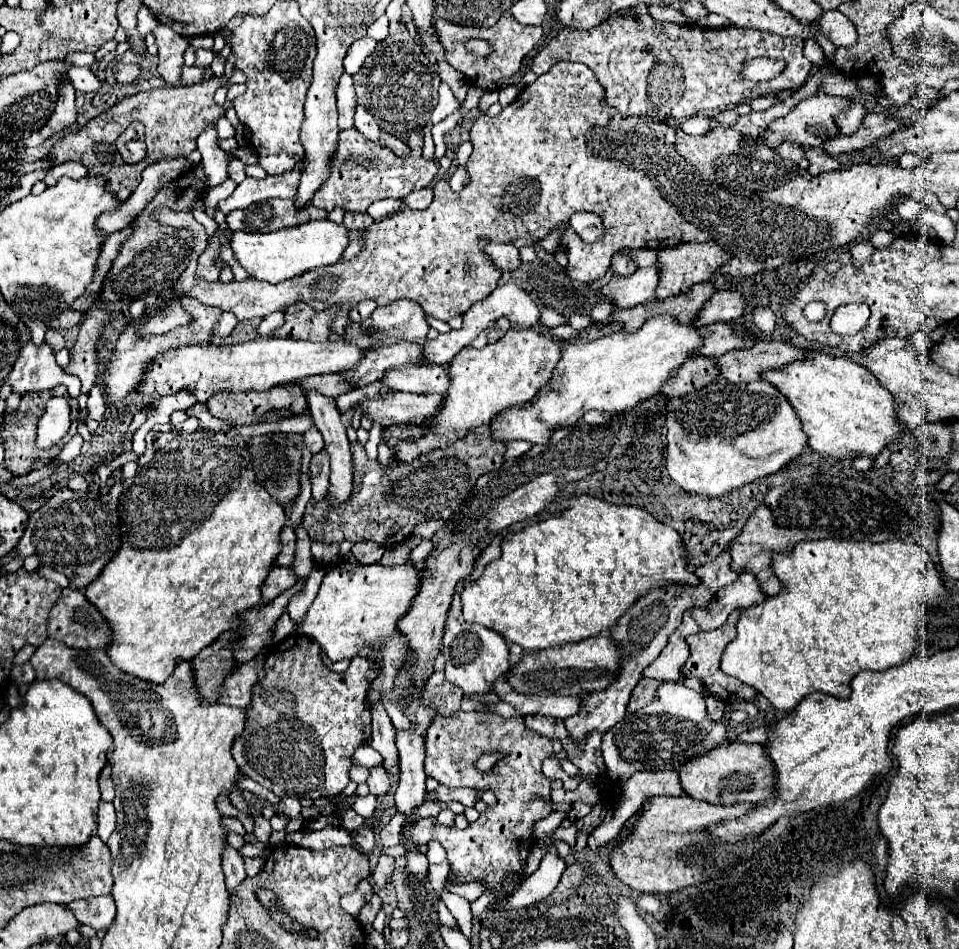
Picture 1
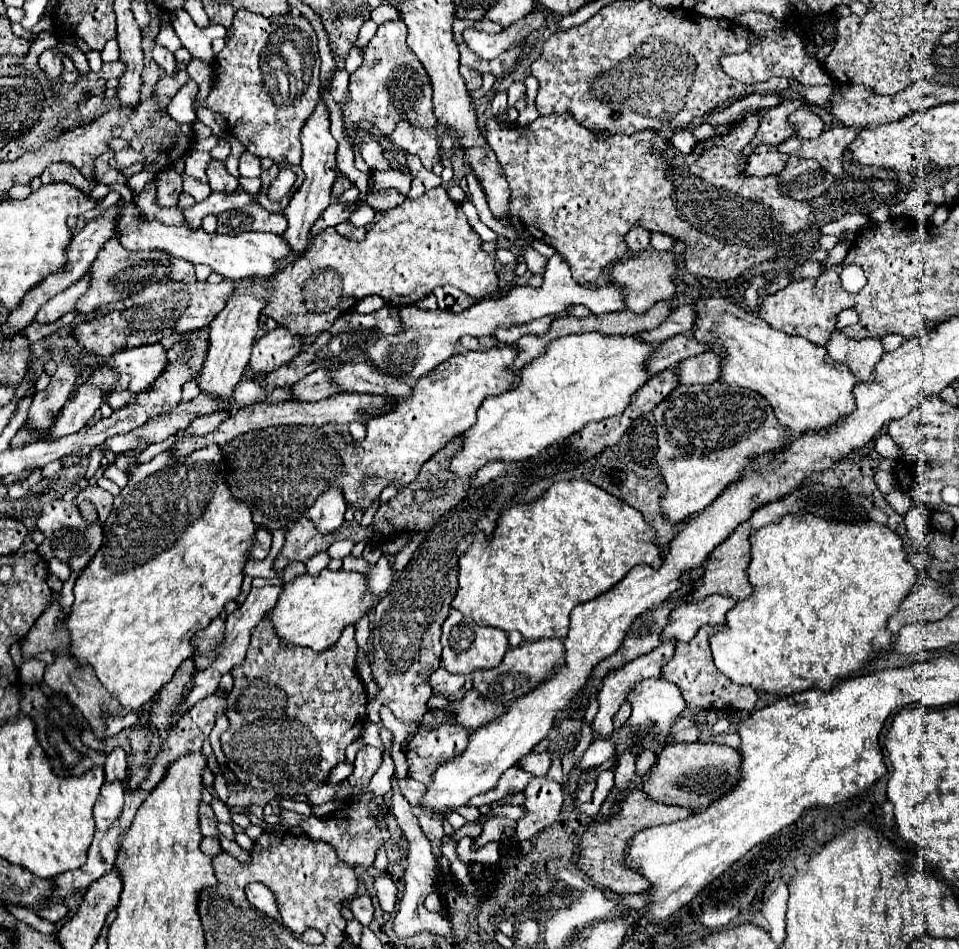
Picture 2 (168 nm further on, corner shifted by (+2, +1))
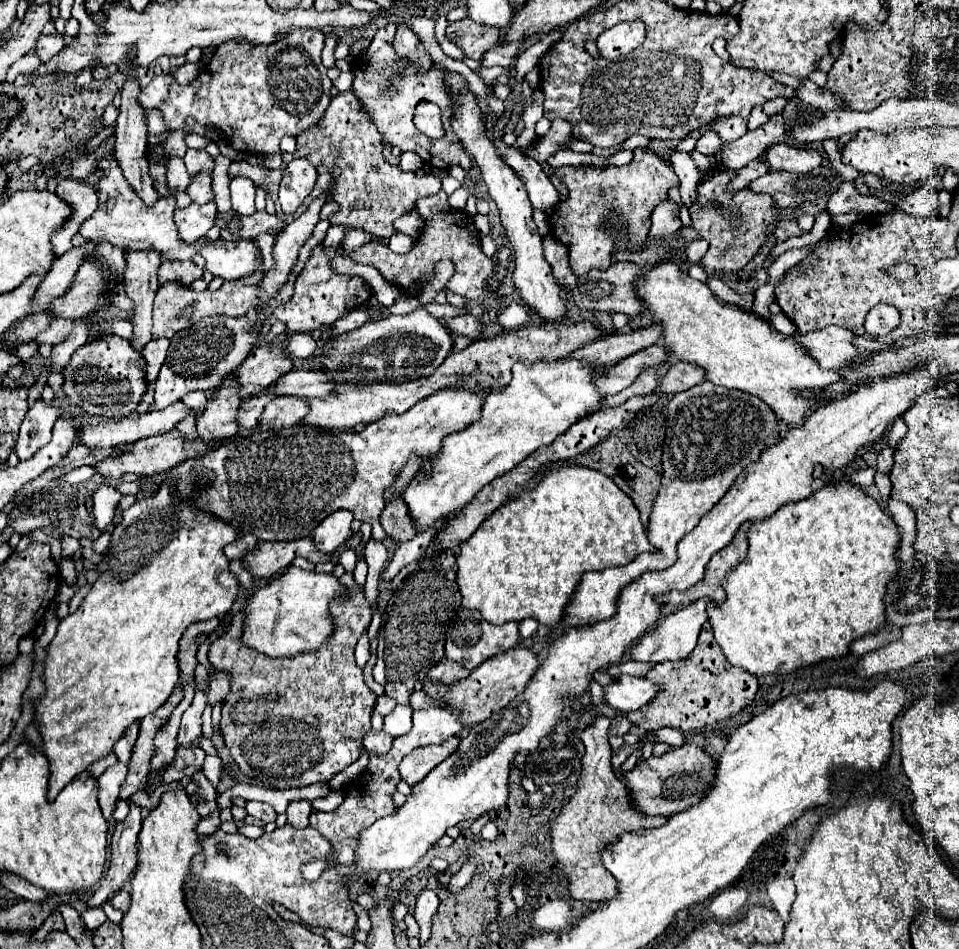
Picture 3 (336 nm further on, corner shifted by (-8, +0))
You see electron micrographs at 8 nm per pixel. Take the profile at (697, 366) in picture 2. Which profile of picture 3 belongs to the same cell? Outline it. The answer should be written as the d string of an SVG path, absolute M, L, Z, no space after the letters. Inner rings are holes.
M673 363L667 375L663 377L663 383L659 385L659 391L665 395L675 395L679 391L687 391L699 383L707 381L707 375L699 371L699 367L691 367L691 363Z

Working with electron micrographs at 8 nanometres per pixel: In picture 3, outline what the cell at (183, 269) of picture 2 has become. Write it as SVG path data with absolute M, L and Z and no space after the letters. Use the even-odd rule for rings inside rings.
M163 261L159 267L159 283L179 281L189 285L201 277L203 269L197 267L193 261Z

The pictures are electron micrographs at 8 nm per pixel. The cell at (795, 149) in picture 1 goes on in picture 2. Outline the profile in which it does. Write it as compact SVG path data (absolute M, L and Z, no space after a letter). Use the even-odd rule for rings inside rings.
M757 146L753 154L747 158L745 174L747 176L767 176L779 174L785 168L785 154L777 154L773 146Z

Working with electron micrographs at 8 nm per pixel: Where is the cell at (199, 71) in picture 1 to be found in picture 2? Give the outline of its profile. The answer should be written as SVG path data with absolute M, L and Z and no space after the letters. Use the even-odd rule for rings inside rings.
M177 72L173 76L165 76L161 78L157 84L155 84L155 96L157 96L157 102L161 106L161 110L167 110L167 104L173 100L173 96L177 94L177 90L189 80L189 76L185 72Z

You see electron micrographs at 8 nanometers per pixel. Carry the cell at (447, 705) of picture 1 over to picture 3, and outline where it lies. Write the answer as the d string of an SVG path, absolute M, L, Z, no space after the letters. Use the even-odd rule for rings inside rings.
M443 657L441 663L437 663L431 671L429 671L429 679L437 681L437 683L457 683L459 679L467 679L465 675L469 675L469 671L457 663L453 663L451 659Z

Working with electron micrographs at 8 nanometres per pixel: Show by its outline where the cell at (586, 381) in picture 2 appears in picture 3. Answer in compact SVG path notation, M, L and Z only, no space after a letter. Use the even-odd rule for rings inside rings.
M565 357L565 359L541 359L533 365L521 365L515 363L513 367L513 379L505 389L491 391L491 395L483 403L481 419L469 425L461 433L451 433L443 439L443 451L433 457L431 463L423 465L423 471L417 473L417 477L405 487L403 501L409 505L409 513L415 519L417 529L431 527L439 517L449 515L451 511L459 511L465 507L487 483L501 477L503 473L517 467L523 459L527 459L533 451L537 451L543 445L551 445L563 431L567 431L573 423L583 419L589 413L595 413L603 405L603 395L595 391L595 375L603 375L607 371L605 365L597 365L591 361L583 361L577 357ZM433 467L431 477L425 477L425 471Z

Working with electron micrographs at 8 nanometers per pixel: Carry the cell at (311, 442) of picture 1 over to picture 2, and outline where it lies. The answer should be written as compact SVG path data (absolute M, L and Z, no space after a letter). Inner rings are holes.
M505 346L505 348L489 348L477 352L465 350L445 360L441 366L437 366L437 370L431 370L429 374L421 376L413 386L411 394L403 398L403 402L399 400L389 414L383 414L381 418L369 418L365 424L365 438L361 442L353 438L349 432L325 434L321 432L321 428L315 426L277 426L277 428L265 428L265 430L253 430L241 434L231 442L227 442L225 446L221 446L223 460L227 466L225 482L233 498L245 502L251 508L253 522L259 528L267 528L269 532L293 526L301 516L307 514L315 498L323 494L325 488L329 486L339 486L343 490L345 502L353 506L353 510L365 512L371 508L373 500L379 498L379 494L387 484L397 482L399 488L409 486L417 478L421 466L431 456L435 456L449 440L469 430L469 426L473 426L475 422L477 408L487 396L497 396L517 384L517 372L509 372L513 358L515 358L513 350Z

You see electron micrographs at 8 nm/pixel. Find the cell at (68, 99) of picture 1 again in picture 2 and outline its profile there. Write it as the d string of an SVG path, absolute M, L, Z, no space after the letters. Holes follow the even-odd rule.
M47 48L41 56L39 56L39 68L49 76L49 78L59 78L59 74L61 74L61 70L63 70L63 64L61 64L61 60L57 58L57 54L55 54L55 50L53 48Z

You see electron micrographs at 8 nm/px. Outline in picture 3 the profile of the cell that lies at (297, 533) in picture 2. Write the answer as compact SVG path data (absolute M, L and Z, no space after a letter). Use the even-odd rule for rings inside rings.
M311 537L307 539L295 539L291 543L267 543L259 541L257 549L249 555L243 557L245 567L261 579L275 577L279 575L295 557L303 557L311 563L321 563L321 561L331 561L333 555L323 555L315 549L315 543Z

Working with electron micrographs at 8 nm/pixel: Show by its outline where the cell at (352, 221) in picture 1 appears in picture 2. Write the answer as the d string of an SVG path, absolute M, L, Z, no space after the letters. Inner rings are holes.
M341 222L341 224L337 224L335 230L337 230L341 236L345 236L345 238L349 238L349 240L357 240L357 242L361 242L361 240L365 238L365 234L367 234L365 228L357 228L357 226L349 224L349 222Z

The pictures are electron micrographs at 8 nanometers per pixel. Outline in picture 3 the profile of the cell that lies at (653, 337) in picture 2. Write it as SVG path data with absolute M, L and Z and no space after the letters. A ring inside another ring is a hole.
M653 323L645 329L635 329L631 333L615 333L605 339L599 339L591 345L581 347L579 351L573 351L571 355L579 359L589 359L593 363L605 363L615 365L619 359L627 359L627 355L633 355L635 351L641 351L643 347L655 345L657 339L661 339L663 327L659 323Z

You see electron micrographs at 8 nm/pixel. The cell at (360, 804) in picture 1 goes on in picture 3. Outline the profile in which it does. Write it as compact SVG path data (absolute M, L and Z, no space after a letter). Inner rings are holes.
M397 705L397 709L385 717L385 733L389 733L393 739L405 735L411 729L411 707Z

